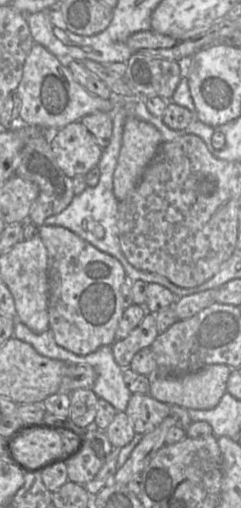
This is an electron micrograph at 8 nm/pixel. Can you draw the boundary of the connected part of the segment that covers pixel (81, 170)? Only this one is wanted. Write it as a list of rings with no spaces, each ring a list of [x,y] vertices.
[[[81,121],[52,132],[50,145],[57,164],[70,178],[86,175],[98,165],[103,151]]]

